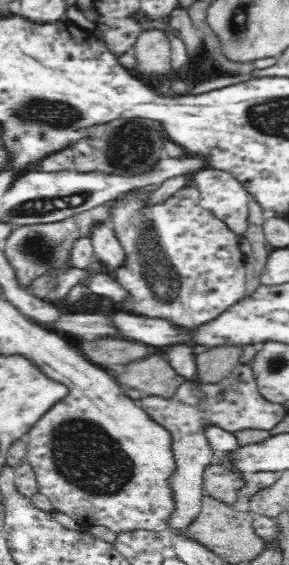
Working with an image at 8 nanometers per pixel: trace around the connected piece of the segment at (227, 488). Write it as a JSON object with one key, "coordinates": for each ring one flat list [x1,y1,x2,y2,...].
{"coordinates":[[212,463,204,471,204,491,220,502,235,505,244,493,245,474,229,470,224,464]]}

